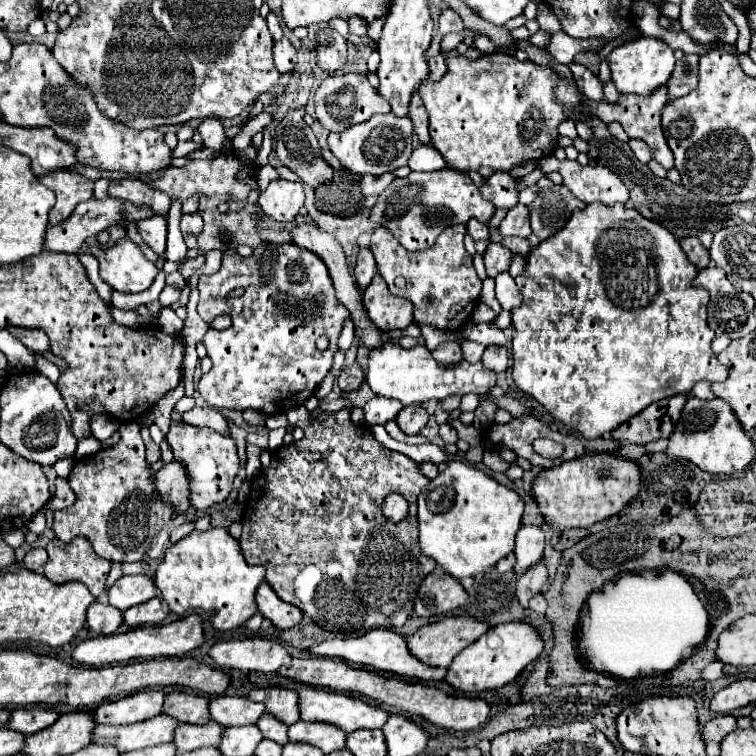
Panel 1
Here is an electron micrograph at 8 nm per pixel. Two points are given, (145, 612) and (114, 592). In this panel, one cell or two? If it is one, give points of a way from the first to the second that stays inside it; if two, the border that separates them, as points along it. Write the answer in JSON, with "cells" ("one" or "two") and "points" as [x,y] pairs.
{"cells":"two","points":[[123,612],[126,612],[128,609],[130,609],[130,607],[135,607],[140,603],[145,603],[150,599],[160,597]]}

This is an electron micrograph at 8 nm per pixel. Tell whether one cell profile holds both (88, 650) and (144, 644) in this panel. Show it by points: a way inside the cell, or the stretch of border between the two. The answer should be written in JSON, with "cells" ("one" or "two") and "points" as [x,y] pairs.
{"cells":"one","points":[[137,644]]}

